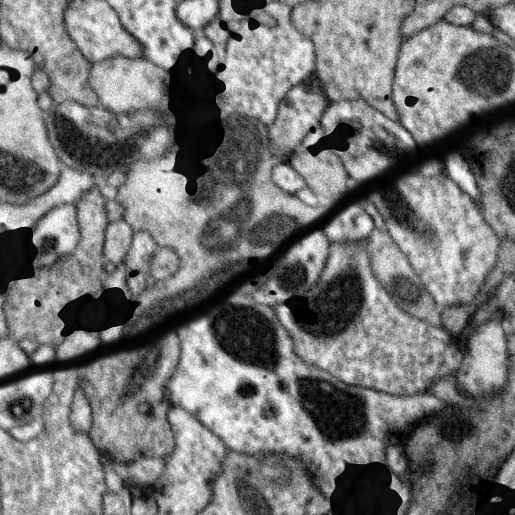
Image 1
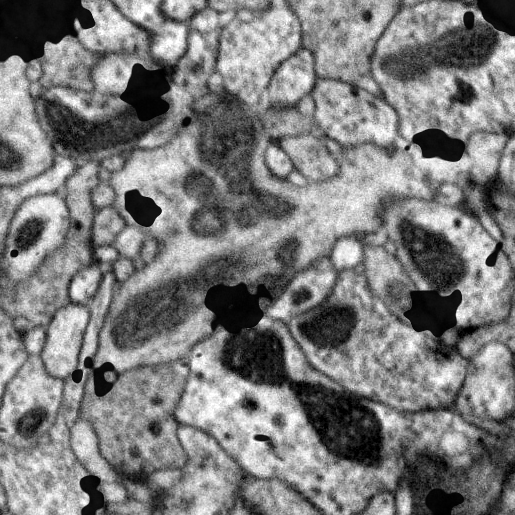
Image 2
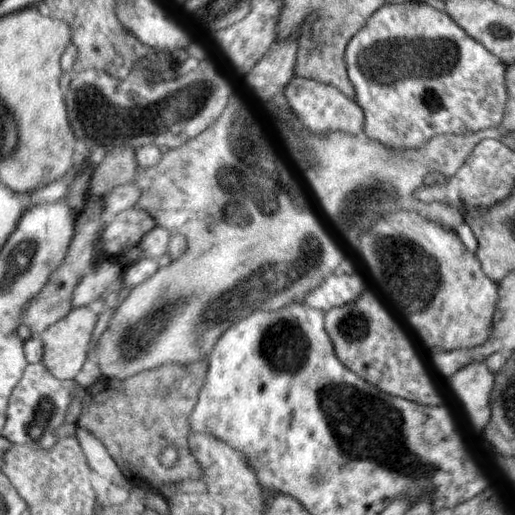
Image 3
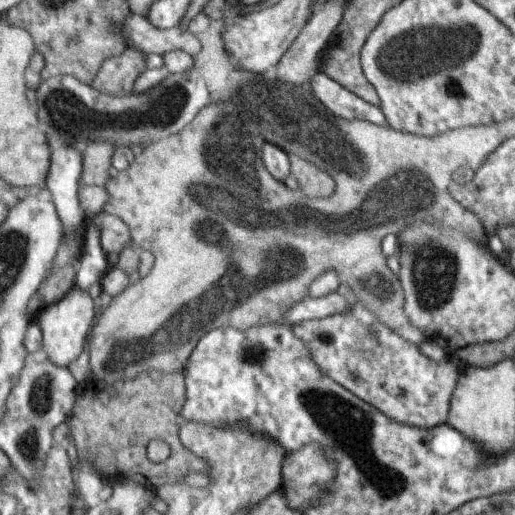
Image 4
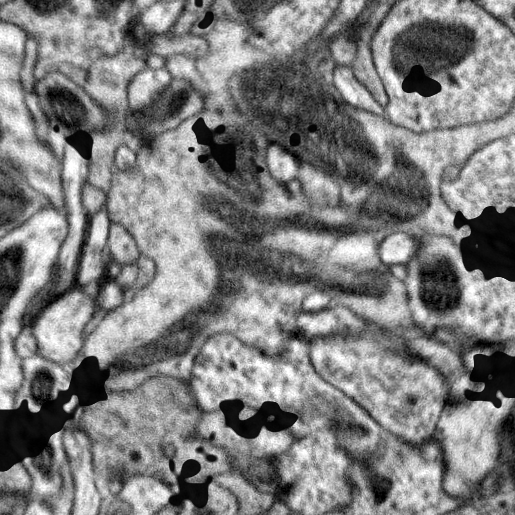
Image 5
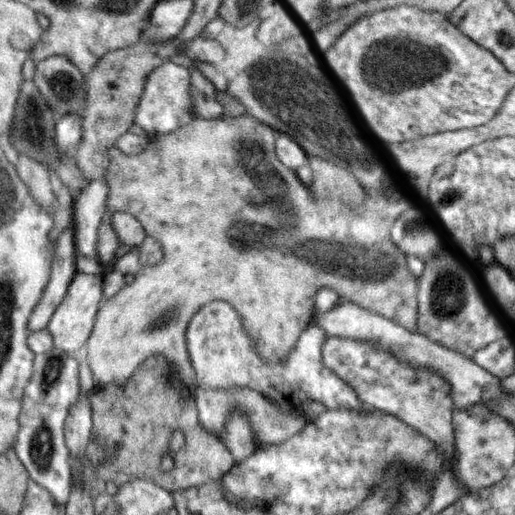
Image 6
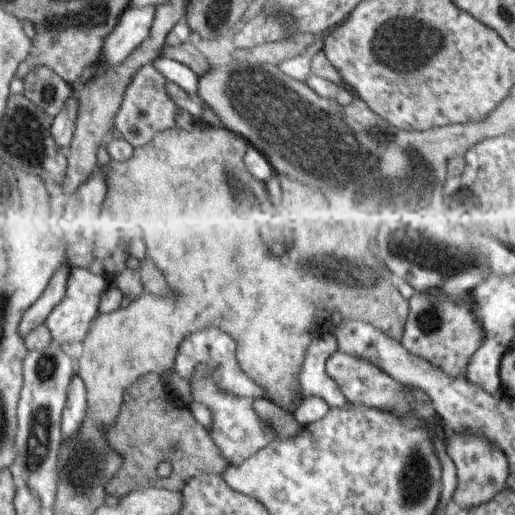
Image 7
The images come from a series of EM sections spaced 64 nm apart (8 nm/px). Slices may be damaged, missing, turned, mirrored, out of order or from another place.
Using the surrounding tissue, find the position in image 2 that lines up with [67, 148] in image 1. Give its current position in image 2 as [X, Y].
[61, 136]

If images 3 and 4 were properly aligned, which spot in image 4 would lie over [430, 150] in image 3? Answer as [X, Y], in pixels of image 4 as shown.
[460, 147]

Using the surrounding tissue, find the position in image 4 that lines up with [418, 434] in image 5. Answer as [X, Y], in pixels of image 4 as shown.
[425, 429]

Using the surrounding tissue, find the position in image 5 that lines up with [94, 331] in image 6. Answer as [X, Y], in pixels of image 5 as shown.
[83, 343]

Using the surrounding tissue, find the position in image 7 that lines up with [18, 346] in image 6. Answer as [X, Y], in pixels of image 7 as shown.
[17, 342]

